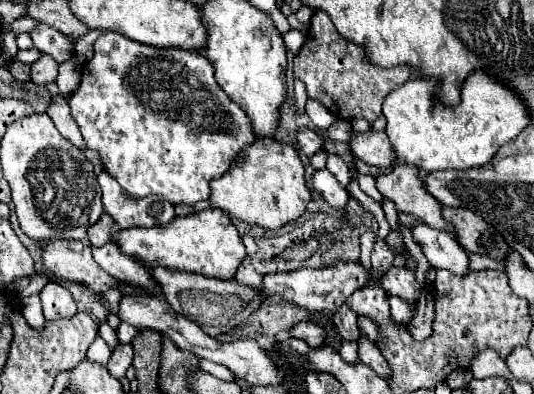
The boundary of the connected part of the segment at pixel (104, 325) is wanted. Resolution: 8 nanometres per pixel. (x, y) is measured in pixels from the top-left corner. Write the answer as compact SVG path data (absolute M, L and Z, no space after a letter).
M100 322L100 336L106 340L106 344L108 344L110 348L114 348L114 346L118 344L116 332L114 332L114 328L108 326L108 322Z

